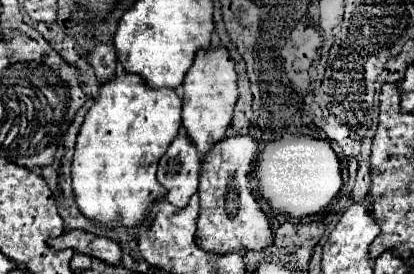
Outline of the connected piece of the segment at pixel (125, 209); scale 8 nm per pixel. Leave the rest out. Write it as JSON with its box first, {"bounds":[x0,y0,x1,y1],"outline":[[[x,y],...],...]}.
{"bounds":[72,73,182,229],"outline":[[[120,73],[112,79],[112,83],[106,83],[100,87],[100,97],[90,107],[80,127],[74,161],[72,161],[74,201],[78,205],[78,211],[86,219],[96,221],[96,225],[104,229],[114,229],[114,227],[136,229],[148,217],[150,207],[158,199],[166,197],[164,187],[156,179],[156,169],[158,169],[160,157],[164,157],[172,139],[180,133],[180,127],[182,127],[180,105],[182,105],[182,99],[174,89],[168,89],[168,87],[152,89],[138,75],[132,75],[132,73]]]}

